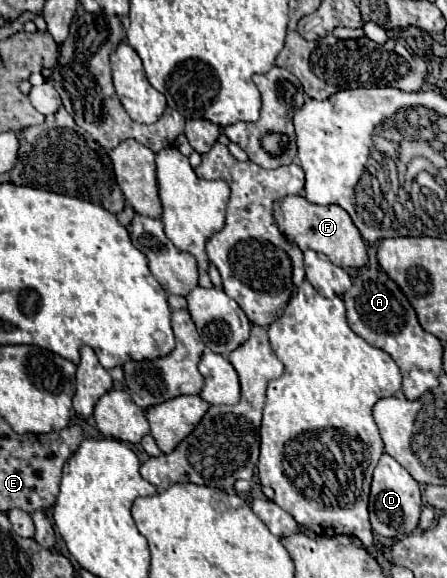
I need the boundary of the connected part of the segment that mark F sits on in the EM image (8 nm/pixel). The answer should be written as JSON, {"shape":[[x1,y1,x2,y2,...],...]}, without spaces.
{"shape":[[283,197,275,201,275,221,287,239,293,239,301,251,313,249,325,253,339,267,363,267,367,263,367,249,359,229,349,221,349,213,339,205,313,205,305,197]]}

